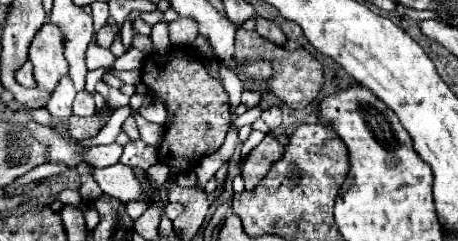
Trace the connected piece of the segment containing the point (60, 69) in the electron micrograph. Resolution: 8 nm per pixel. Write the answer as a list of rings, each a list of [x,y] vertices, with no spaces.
[[[44,24],[34,36],[28,58],[34,66],[34,78],[38,88],[52,92],[58,80],[68,74],[68,62],[64,58],[64,36],[56,24]]]

